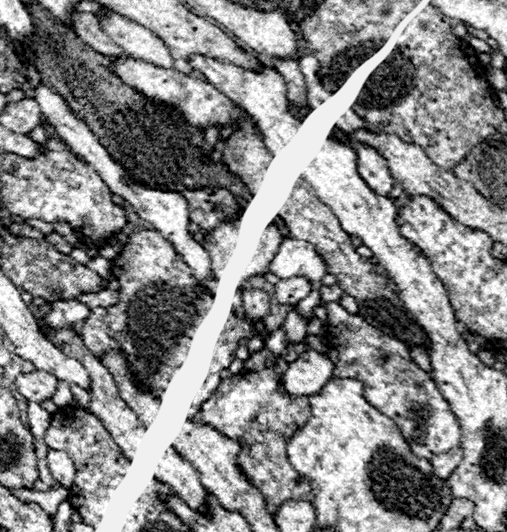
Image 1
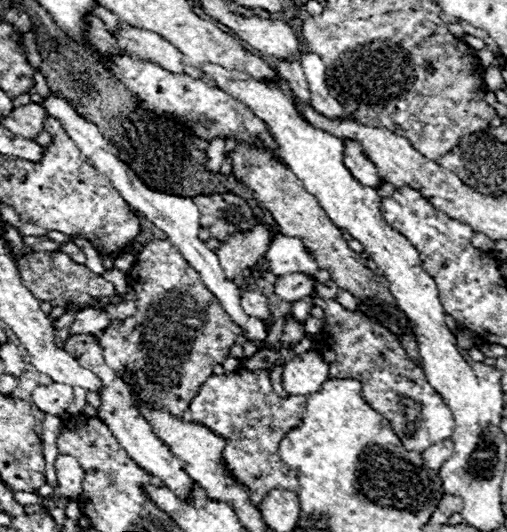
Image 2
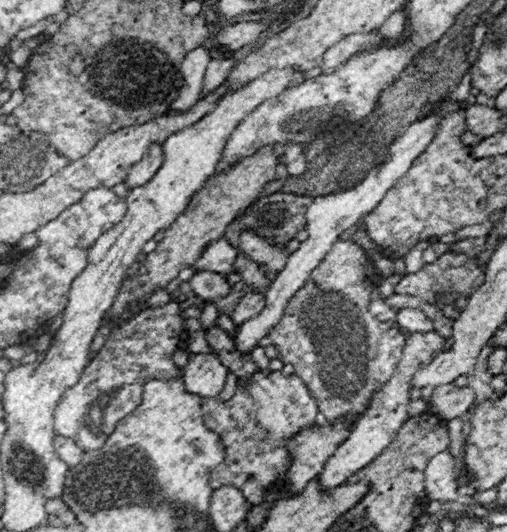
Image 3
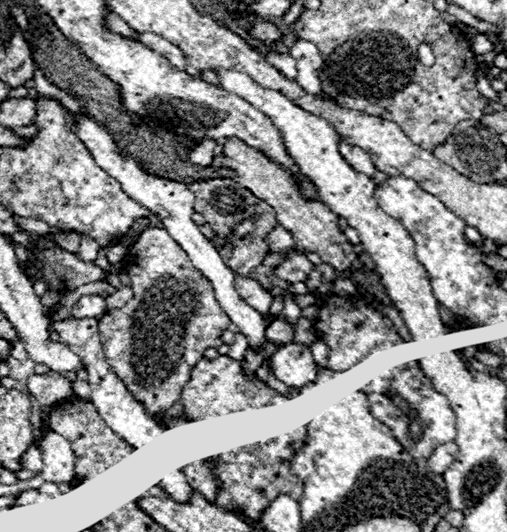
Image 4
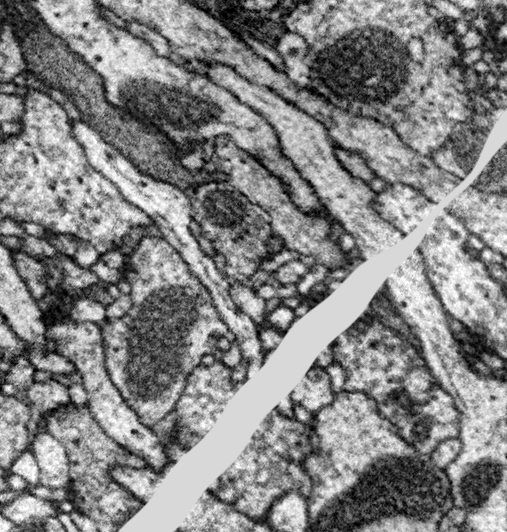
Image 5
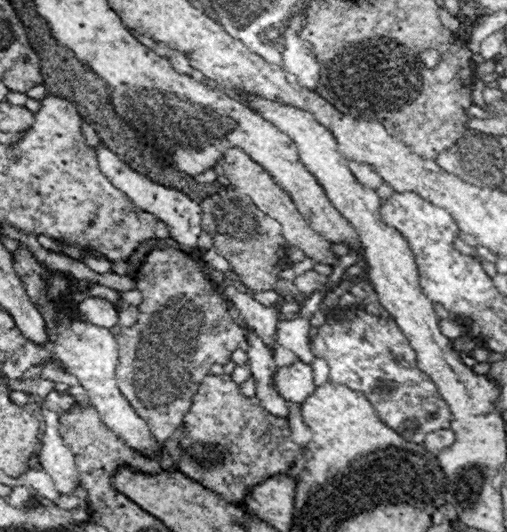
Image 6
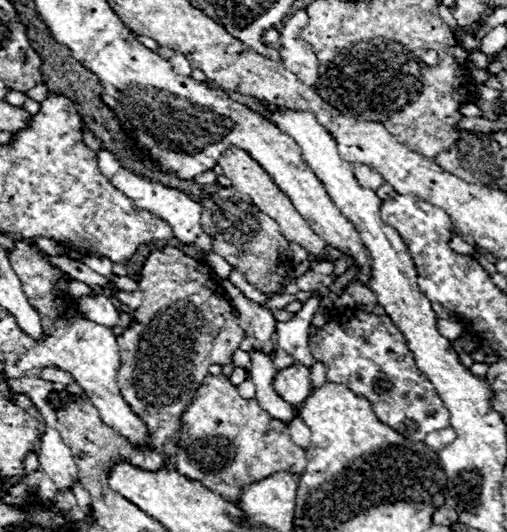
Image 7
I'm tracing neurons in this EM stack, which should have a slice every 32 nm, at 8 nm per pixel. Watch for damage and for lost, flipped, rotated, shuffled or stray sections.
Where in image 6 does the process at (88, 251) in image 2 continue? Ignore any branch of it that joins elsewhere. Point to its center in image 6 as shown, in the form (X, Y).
(100, 265)

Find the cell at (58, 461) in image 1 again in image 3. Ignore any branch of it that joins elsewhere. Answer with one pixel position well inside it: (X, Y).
(439, 474)

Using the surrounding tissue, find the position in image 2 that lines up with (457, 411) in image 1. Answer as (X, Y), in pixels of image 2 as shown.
(448, 405)

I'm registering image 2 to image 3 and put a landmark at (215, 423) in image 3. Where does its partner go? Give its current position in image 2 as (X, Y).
(291, 423)

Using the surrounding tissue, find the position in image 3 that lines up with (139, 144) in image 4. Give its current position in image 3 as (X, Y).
(363, 152)

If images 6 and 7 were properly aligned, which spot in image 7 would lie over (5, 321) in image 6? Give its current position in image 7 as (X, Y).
(5, 321)

